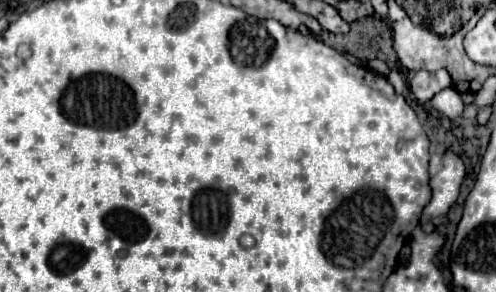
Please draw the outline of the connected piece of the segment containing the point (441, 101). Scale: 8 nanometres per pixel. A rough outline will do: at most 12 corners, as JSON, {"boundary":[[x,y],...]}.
{"boundary":[[452,87],[434,95],[432,107],[448,119],[464,113],[464,101]]}

